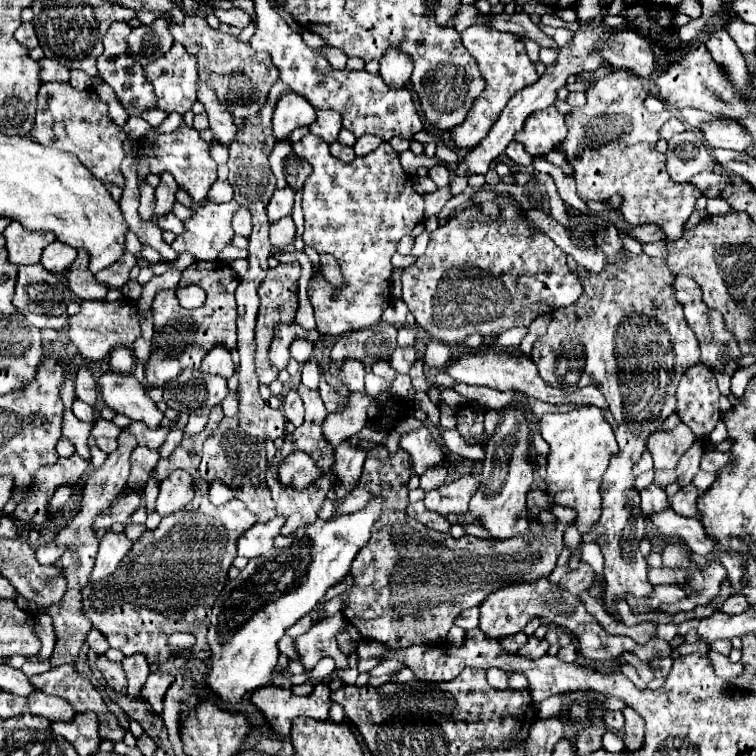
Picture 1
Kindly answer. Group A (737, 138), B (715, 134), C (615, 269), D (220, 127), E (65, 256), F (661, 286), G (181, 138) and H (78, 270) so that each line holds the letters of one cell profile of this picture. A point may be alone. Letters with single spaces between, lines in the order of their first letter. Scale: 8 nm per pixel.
A B
C F
D
E
G
H

